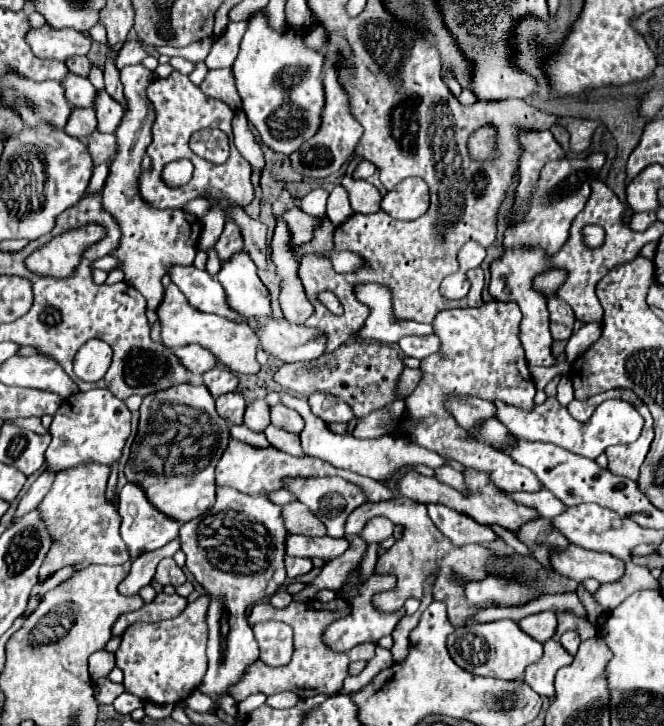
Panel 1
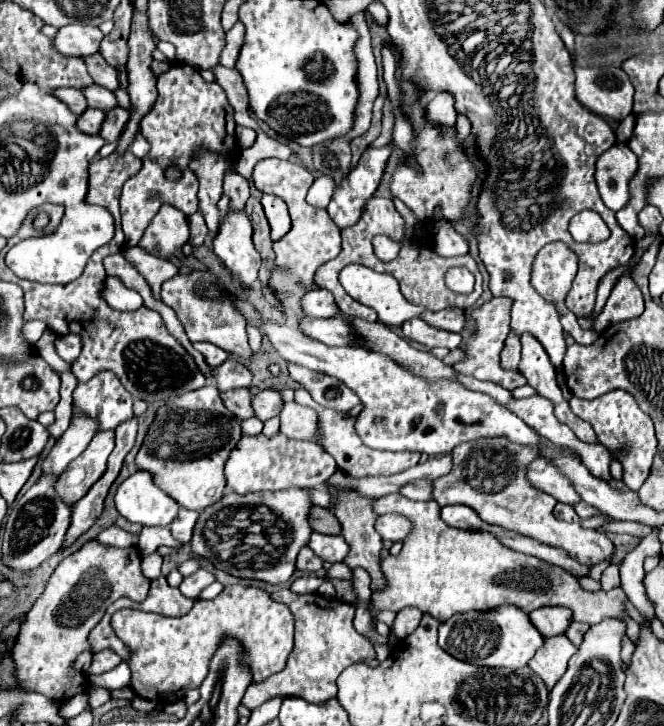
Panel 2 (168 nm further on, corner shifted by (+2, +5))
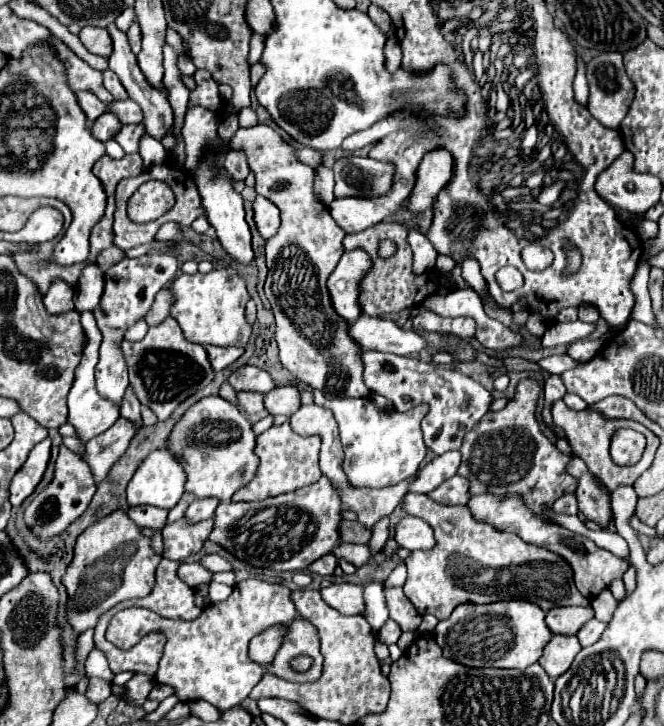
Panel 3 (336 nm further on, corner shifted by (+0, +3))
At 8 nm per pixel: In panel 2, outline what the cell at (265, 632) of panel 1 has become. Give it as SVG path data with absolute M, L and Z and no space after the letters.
M230 585L212 601L194 601L192 611L176 619L120 609L112 615L110 625L116 637L132 649L128 661L132 669L130 687L142 699L152 699L152 691L176 693L198 689L208 675L212 655L226 637L242 645L242 663L250 669L252 683L280 672L294 644L294 618L290 609L256 585Z

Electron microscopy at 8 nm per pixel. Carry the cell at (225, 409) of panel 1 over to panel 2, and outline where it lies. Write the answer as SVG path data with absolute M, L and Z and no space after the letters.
M232 389L232 391L224 391L220 397L222 397L224 405L226 405L240 421L254 417L250 389Z

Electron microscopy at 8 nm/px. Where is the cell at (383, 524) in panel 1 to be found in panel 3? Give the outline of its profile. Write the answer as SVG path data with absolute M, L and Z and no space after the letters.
M404 517L394 527L394 541L408 551L430 549L434 547L434 531L426 521L418 517Z

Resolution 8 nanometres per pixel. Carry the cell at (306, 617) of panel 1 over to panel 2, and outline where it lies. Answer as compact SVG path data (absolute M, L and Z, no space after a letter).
M290 589L274 591L272 599L290 607L296 621L296 643L288 655L286 667L280 673L270 675L266 681L252 683L246 689L241 703L248 709L254 710L272 697L300 697L308 703L322 705L324 701L336 697L336 679L348 665L376 657L372 643L352 625L356 611L354 605L342 603L338 599L328 601L318 593L298 595Z

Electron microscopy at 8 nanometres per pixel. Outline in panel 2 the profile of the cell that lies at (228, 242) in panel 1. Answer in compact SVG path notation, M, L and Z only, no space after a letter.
M228 171L224 175L224 193L232 199L230 201L230 209L232 211L240 211L244 209L244 203L250 195L250 189L248 189L248 179L244 179L240 173L236 171Z

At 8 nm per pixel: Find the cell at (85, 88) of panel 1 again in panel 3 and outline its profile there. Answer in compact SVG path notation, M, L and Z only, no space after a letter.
M130 99L114 101L114 103L106 105L106 107L108 107L110 113L118 115L118 119L120 119L122 123L142 123L142 111L140 111L140 107L138 107L134 101L130 101Z

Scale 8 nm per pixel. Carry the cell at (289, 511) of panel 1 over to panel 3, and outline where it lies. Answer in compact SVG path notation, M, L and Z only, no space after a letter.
M342 521L340 523L340 535L342 535L342 543L364 543L364 545L372 537L372 533L356 521Z

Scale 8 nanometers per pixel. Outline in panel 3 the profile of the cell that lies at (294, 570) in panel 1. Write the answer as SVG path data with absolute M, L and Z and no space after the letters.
M330 553L330 555L322 555L322 559L316 559L316 561L308 567L308 571L310 571L310 573L316 573L316 575L322 575L322 577L330 577L330 575L334 573L336 565L338 565L338 561L336 561L336 557Z

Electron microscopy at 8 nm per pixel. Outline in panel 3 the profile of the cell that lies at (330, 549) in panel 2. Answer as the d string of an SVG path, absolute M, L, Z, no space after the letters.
M340 543L338 547L334 547L334 555L336 559L344 559L356 567L362 567L364 563L368 563L370 559L370 549L366 545L348 545L348 543Z

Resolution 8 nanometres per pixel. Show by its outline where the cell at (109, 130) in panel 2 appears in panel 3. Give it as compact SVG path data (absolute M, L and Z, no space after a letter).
M122 125L122 131L114 137L114 141L126 151L126 153L136 153L138 151L138 141L144 133L144 125Z

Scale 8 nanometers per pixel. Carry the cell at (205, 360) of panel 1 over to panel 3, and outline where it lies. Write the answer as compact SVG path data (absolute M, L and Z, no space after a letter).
M208 345L206 353L208 353L208 359L212 363L212 369L214 371L222 371L228 365L232 365L244 353L244 349L240 349L240 347L214 347L214 345Z

